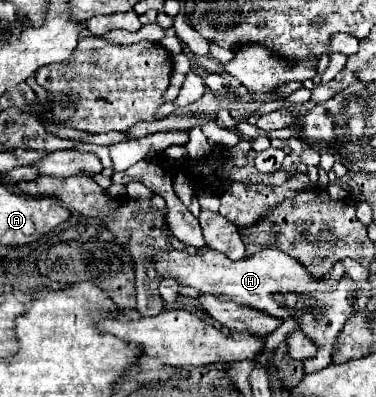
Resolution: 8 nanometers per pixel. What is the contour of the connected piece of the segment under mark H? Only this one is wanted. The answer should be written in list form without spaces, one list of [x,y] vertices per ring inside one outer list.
[[[167,249],[159,251],[153,257],[153,263],[159,277],[175,279],[179,285],[189,285],[201,293],[211,293],[219,299],[265,311],[277,319],[297,317],[301,329],[317,343],[315,359],[319,359],[319,369],[321,359],[325,365],[329,363],[327,359],[331,355],[335,337],[353,311],[355,289],[347,277],[343,277],[337,287],[325,287],[323,281],[311,279],[307,269],[299,261],[277,249],[263,249],[261,253],[241,261],[231,261],[225,253],[219,253],[215,249],[209,249],[205,255],[189,255],[185,251]]]

